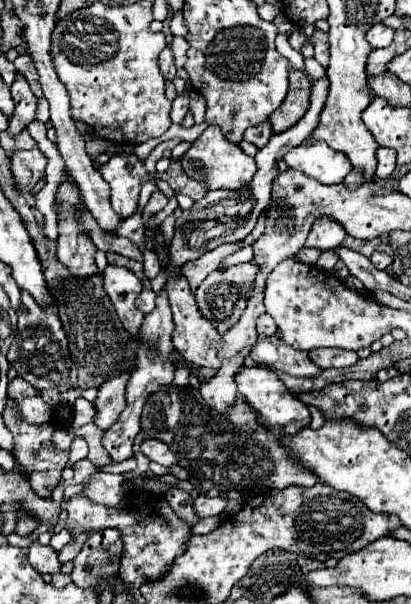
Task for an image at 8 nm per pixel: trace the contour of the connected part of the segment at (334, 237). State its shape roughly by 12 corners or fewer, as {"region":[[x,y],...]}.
{"region":[[320,218],[306,248],[334,250],[346,238],[344,228]]}

